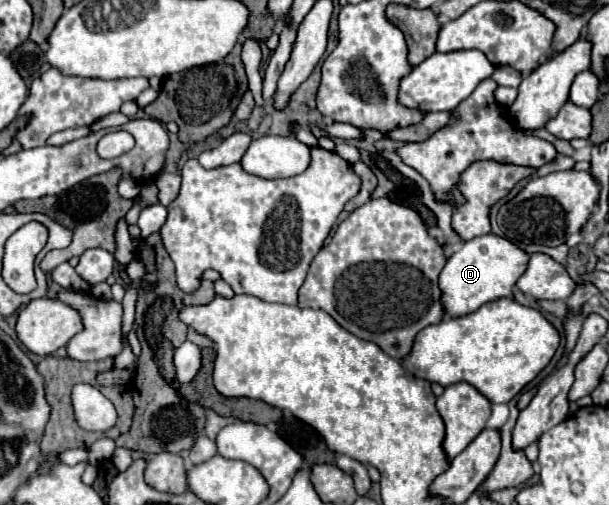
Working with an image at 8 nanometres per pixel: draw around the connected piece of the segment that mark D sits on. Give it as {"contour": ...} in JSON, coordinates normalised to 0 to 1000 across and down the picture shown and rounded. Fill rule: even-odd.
{"contour":[[[811,461],[805,465],[788,465],[782,473],[772,473],[759,485],[755,497],[749,497],[732,529],[722,541],[722,572],[729,584],[729,608],[732,624],[752,628],[752,624],[768,624],[782,616],[788,604],[821,592],[821,588],[837,588],[841,568],[847,564],[851,549],[864,537],[870,505],[857,497],[844,477],[831,469],[818,469]]]}

